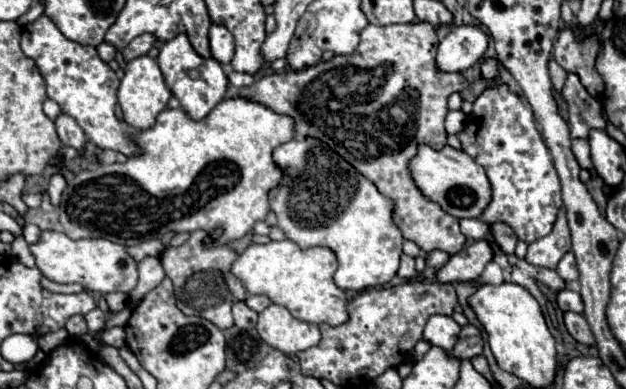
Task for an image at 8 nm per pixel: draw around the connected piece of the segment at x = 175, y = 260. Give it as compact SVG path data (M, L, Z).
M194 231L188 241L184 241L178 247L168 247L162 251L160 261L174 285L176 305L184 315L198 315L208 321L212 321L220 329L228 329L234 325L232 321L232 305L236 301L244 301L246 289L244 285L230 273L230 265L236 259L236 253L228 245L204 249L202 239L206 237L206 231Z

